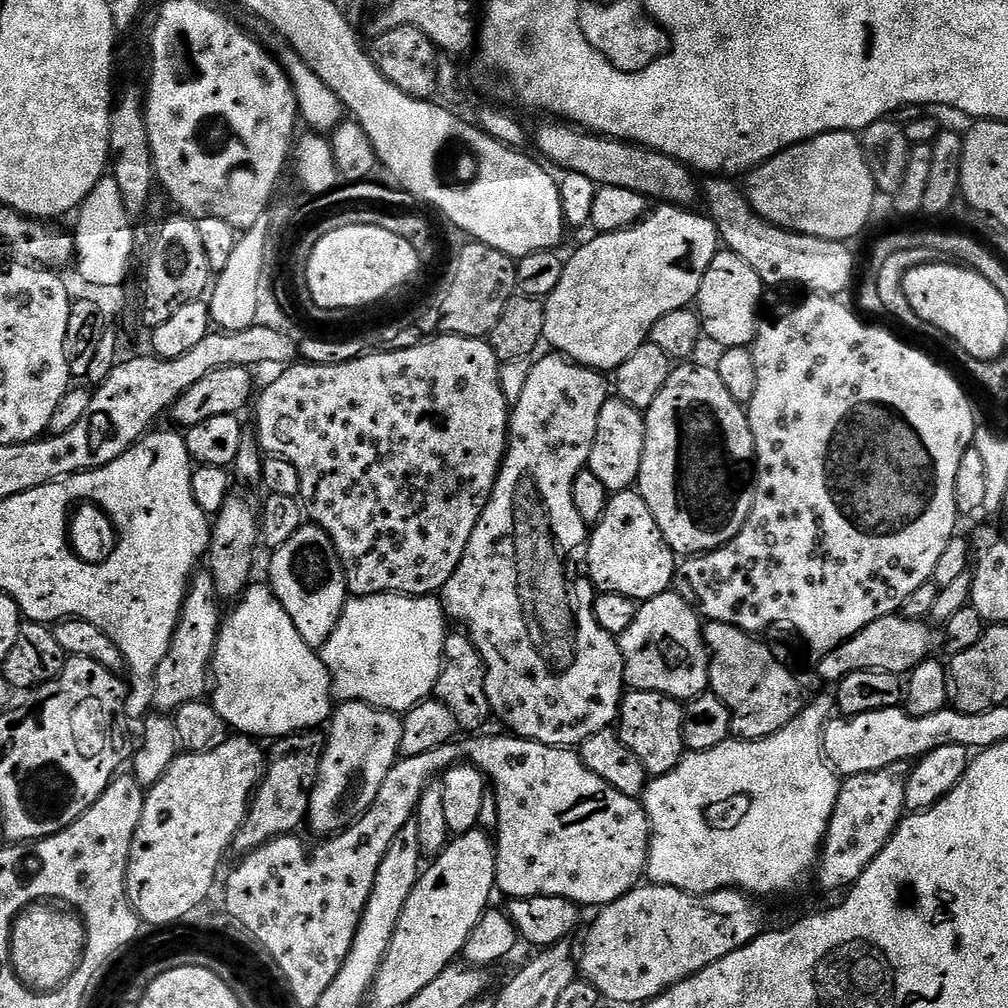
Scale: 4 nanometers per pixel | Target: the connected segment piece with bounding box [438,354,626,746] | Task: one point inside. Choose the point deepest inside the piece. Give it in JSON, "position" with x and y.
{"position":[552,673]}

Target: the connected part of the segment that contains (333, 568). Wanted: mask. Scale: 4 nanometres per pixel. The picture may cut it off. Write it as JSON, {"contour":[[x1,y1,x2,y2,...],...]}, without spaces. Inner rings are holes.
{"contour":[[305,522,298,534,271,553,272,565,268,568,268,580,272,593,278,598,282,610,290,614,294,630,302,634,306,643,314,649,323,649,324,643,334,634,338,618,350,599,348,583,338,550,330,542,330,534,316,524]]}

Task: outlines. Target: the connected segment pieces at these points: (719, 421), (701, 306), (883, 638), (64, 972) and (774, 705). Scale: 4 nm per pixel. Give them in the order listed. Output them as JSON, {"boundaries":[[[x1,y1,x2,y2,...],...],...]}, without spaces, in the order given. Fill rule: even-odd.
{"boundaries":[[[684,362,673,367,666,386,662,386,662,394,654,398,644,413,646,442,638,481,640,497,650,506,658,530,662,530,666,542,680,558,712,552,733,540,750,514,756,489,756,443,745,405,730,398,730,390,722,386,715,367,696,363]],[[727,250,717,251,714,262,710,262,710,270,706,270,706,278,702,278,702,286,694,301,703,335,720,344,721,349,749,347,756,339,756,315,760,312,760,299,764,291,764,280,756,273,754,266,750,266,750,262]],[[903,614,878,618,858,634,843,640,834,650,830,650,830,654,823,656,818,662,818,675,825,682,839,682,862,670,907,674,933,655,932,631,934,628,931,623,911,620]],[[47,905,26,908,20,913,18,922,24,924,24,928,14,928,14,938,11,939,12,968,19,980,32,991,53,992,79,971,87,945,83,940,60,940,60,928,48,928,44,920,52,920,52,908]],[[722,622,704,624,708,643,710,690,732,712,732,736,741,740,764,740,782,730,800,712,800,684,796,676,757,638,743,628]]]}

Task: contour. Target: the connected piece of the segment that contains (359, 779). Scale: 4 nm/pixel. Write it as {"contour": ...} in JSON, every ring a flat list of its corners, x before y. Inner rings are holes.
{"contour":[[357,700,343,701,330,717,330,729,324,745,324,757,320,763,320,773,310,798,307,827,312,827,316,838,331,838,345,832,354,822,358,822,370,810,374,798,378,798,378,790,382,790,382,782,386,782,386,774,396,765,400,743,402,742,402,719,395,712,384,708,375,708]]}

